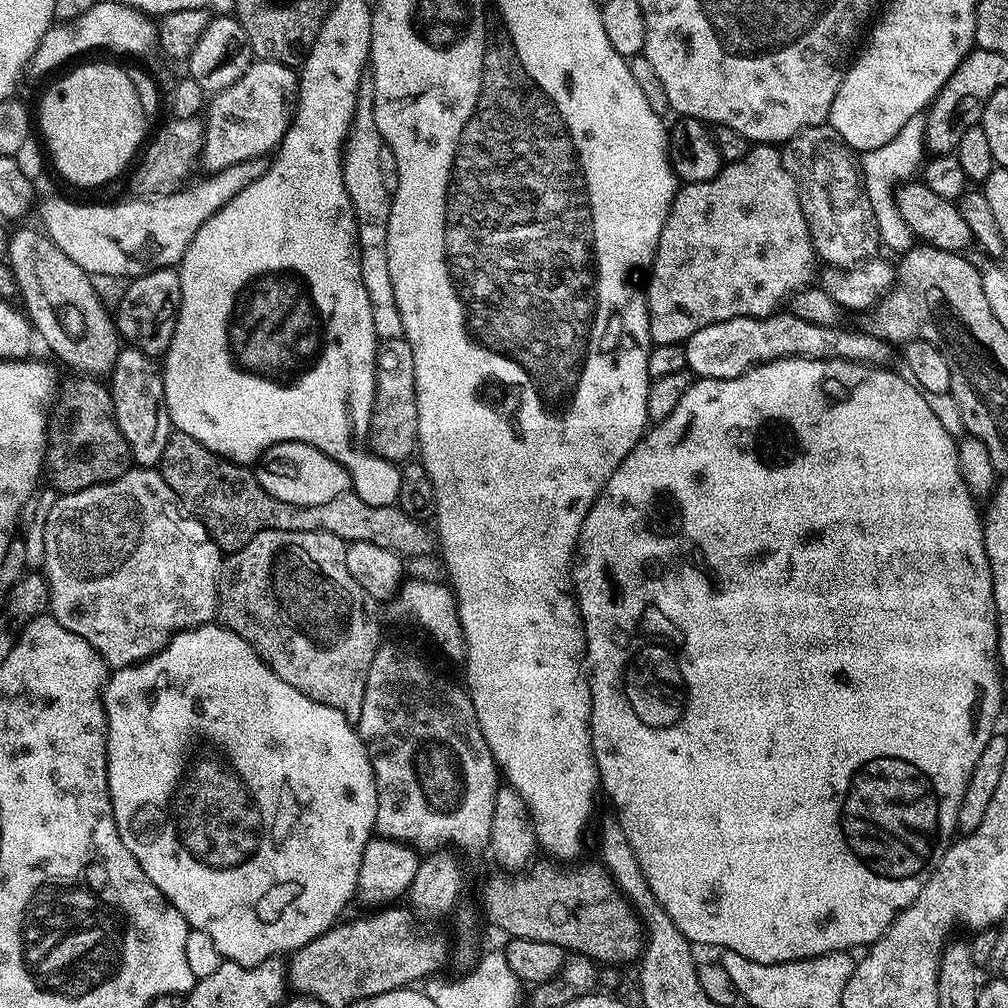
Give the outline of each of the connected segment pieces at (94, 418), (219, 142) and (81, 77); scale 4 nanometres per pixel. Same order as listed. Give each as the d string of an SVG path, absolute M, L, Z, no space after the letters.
M80 378L80 381L69 390L68 393L61 395L58 400L58 408L60 404L60 420L53 419L48 431L48 450L46 453L46 476L52 479L52 484L57 488L57 493L77 492L78 490L86 490L95 484L109 484L112 480L122 478L122 474L126 474L128 469L133 467L132 451L126 442L126 438L122 438L122 430L118 430L118 422L114 418L114 402L112 401L112 390L107 383L99 384L96 378Z
M257 59L238 82L215 93L207 101L202 116L204 142L198 160L201 165L204 163L206 173L219 173L248 160L267 157L292 125L297 91L298 76L293 69L278 62Z
M84 64L73 72L67 72L63 73L65 76L57 84L52 84L45 90L44 97L40 100L38 132L40 128L39 135L46 145L51 163L52 160L56 163L57 170L70 183L77 184L80 188L96 188L99 184L110 183L124 167L127 169L137 159L149 135L150 120L142 110L142 102L138 102L134 82L130 82L123 67L120 69L116 64Z

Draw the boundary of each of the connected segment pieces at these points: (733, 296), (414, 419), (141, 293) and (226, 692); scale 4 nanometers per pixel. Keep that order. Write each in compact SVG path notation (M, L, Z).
M753 143L749 147L748 153L741 160L733 160L725 163L721 167L720 173L712 180L706 182L694 182L693 184L684 184L683 187L673 195L672 204L668 207L668 217L662 226L662 234L658 238L656 247L656 256L652 259L652 267L648 284L646 283L646 299L648 302L648 333L652 339L653 345L657 344L678 344L683 345L698 330L702 330L711 324L726 322L730 318L739 316L771 316L781 307L784 299L795 297L804 291L817 279L818 257L816 248L812 244L812 235L806 222L806 214L802 214L802 202L798 194L798 185L794 178L786 170L786 166L780 157L781 149L774 144Z
M403 336L381 340L376 346L376 397L370 418L368 443L373 452L389 462L404 462L417 451L418 398L414 382L414 350Z
M169 266L137 276L120 296L120 305L114 308L114 323L125 345L142 350L142 354L160 358L167 353L174 338L176 320L180 317L180 273Z
M216 622L203 624L201 628L190 628L186 632L177 632L150 659L141 660L140 663L132 664L128 668L115 669L107 677L102 689L102 699L104 702L104 714L108 717L108 789L110 790L112 813L114 814L114 822L116 823L120 840L126 846L126 850L130 850L130 854L134 854L134 858L138 858L138 866L142 866L146 878L150 882L154 882L154 886L158 886L158 890L162 890L165 898L184 915L189 929L197 928L202 930L202 934L210 934L211 940L214 941L214 946L218 946L218 950L224 955L225 960L233 960L234 963L249 968L250 966L258 966L271 956L295 952L297 948L306 946L311 940L327 932L343 917L340 915L343 914L344 907L351 902L352 896L354 900L358 892L356 886L358 870L362 866L362 854L366 850L366 842L372 839L374 835L376 811L378 810L376 779L372 773L372 763L368 757L368 749L365 748L364 741L360 739L359 731L346 717L330 706L322 706L322 702L314 702L310 698L306 698L306 694L302 694L298 690L294 690L294 686L282 682L282 678L278 678L278 674L274 674L274 670L270 670L270 666L266 666L262 662L260 655L245 640L238 638L238 634L234 634L231 630Z

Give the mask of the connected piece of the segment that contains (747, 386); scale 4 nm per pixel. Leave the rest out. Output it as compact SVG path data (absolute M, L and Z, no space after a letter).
M793 358L793 359L790 359L790 360L772 360L772 361L771 361L771 362L770 362L770 363L768 363L768 364L758 364L758 365L756 365L756 367L754 367L754 368L750 368L750 369L748 369L748 371L746 371L746 372L744 372L744 373L742 373L742 375L741 375L741 376L736 376L736 377L734 377L734 378L733 378L733 379L732 379L732 380L706 380L706 379L703 379L703 378L700 378L700 379L697 379L697 380L696 380L696 381L695 381L695 382L693 382L693 383L692 383L692 385L691 385L691 386L690 386L690 390L686 390L686 394L682 394L682 402L678 402L678 406L674 406L674 410L673 410L673 412L672 412L672 413L671 413L671 414L670 414L670 418L666 418L666 419L665 419L665 420L662 420L662 421L659 421L659 422L656 422L656 423L653 423L653 424L652 424L652 425L651 425L651 427L649 427L649 428L648 428L648 429L647 429L647 431L645 431L645 434L644 434L644 437L643 437L643 438L642 438L642 439L641 439L641 440L639 440L639 441L638 441L638 442L637 442L637 443L636 443L636 445L635 445L635 446L634 446L634 450L630 450L630 454L626 454L626 458L622 458L622 462L621 462L621 463L620 463L620 465L619 465L619 466L618 466L618 470L614 470L614 474L610 474L610 478L609 478L609 479L608 479L608 485L607 485L607 486L606 486L606 487L604 487L604 490L603 490L603 492L601 492L601 494L600 494L600 496L599 496L599 497L598 497L598 499L597 499L597 500L596 500L596 501L595 501L595 502L594 502L594 506L590 506L590 514L586 514L586 522L582 522L582 530L581 530L581 531L580 531L580 533L579 533L579 534L578 534L578 542L577 542L577 543L576 543L576 554L575 554L575 557L574 557L574 567L573 567L573 570L572 570L572 579L573 579L573 581L574 581L574 595L575 595L575 598L576 598L576 602L577 602L577 604L579 604L579 605L580 605L580 617L581 617L581 618L582 618L582 622L583 622L583 623L584 623L584 654L583 654L583 657L582 657L582 664L583 664L583 667L584 667L584 668L585 668L585 669L586 669L586 679L587 679L587 682L588 682L588 689L589 689L589 690L590 690L590 698L591 698L591 699L592 699L592 718L591 718L591 721L590 721L590 727L591 727L591 729L592 729L592 753L593 753L593 754L594 754L594 758L595 758L595 759L596 759L596 771L597 771L597 772L599 772L599 774L600 774L600 784L601 784L601 785L602 785L602 792L605 792L605 794L606 794L606 795L608 795L608 796L609 796L609 798L610 798L610 799L612 799L612 804L613 804L613 806L614 806L614 807L616 807L616 812L614 812L614 816L615 816L615 819L617 819L617 820L619 820L619 822L620 822L620 825L621 825L621 826L622 826L622 830L623 830L623 831L624 831L624 833L625 833L625 834L626 834L626 838L627 838L627 839L628 839L628 841L629 841L629 842L630 842L630 846L631 846L631 847L632 847L632 849L633 849L633 850L634 850L634 854L635 854L635 855L636 855L636 857L637 857L637 858L638 858L638 866L642 866L642 874L646 874L646 882L647 882L647 883L648 883L648 885L649 885L649 886L650 886L650 890L651 890L651 891L652 891L652 893L653 893L653 894L654 894L654 898L658 898L658 902L659 902L659 903L660 903L660 905L661 905L661 906L663 906L663 907L664 907L664 909L665 909L665 910L666 910L666 914L670 914L670 918L671 918L671 919L672 919L672 921L673 921L673 922L674 922L674 926L678 926L678 930L679 930L679 931L680 931L680 933L681 933L681 934L683 934L683 936L685 936L685 937L686 937L686 938L687 938L687 940L688 940L688 941L690 941L690 942L691 942L691 943L692 943L692 944L693 944L693 945L696 945L696 946L699 946L699 944L709 944L709 946L710 946L710 947L712 947L712 948L720 948L720 949L719 949L719 950L727 950L727 951L730 951L730 952L737 952L737 953L738 953L738 954L742 954L742 958L750 958L750 959L751 959L751 960L753 960L753 961L754 961L754 962L762 962L762 963L763 963L763 964L785 964L785 963L786 963L786 962L790 962L790 961L791 961L791 960L805 960L805 959L806 959L806 958L814 958L814 957L815 957L815 956L827 956L827 955L828 955L828 953L829 953L829 952L848 952L848 951L849 951L849 950L853 950L853 949L852 949L852 948L860 948L860 947L861 947L861 948L860 948L860 949L863 949L863 948L864 948L864 947L865 947L865 946L871 946L871 945L873 945L873 944L875 944L875 943L876 943L876 941L877 941L877 940L879 940L879 939L880 939L880 937L881 937L881 936L883 936L883 935L884 935L884 931L885 931L885 930L886 930L886 929L887 929L887 928L888 928L888 925L889 925L889 924L891 924L891 923L892 923L892 921L893 921L893 920L895 920L895 919L896 919L896 917L897 917L897 915L898 915L898 914L899 914L899 913L901 913L901 912L903 912L903 911L904 911L904 909L906 909L906 908L908 908L908 907L909 907L909 906L910 906L910 905L912 905L912 903L913 903L913 902L914 902L914 898L918 898L918 894L919 894L919 893L920 893L920 891L921 891L921 890L922 890L922 886L923 886L923 885L924 885L924 883L926 883L926 882L927 882L927 881L928 881L928 879L929 879L929 878L930 878L930 874L931 874L931 873L932 873L932 871L933 871L933 870L934 870L934 869L935 869L935 868L936 868L936 867L937 867L937 866L938 866L938 862L942 862L942 858L943 858L943 857L944 857L944 855L945 855L945 854L946 854L946 850L947 850L947 849L948 849L948 845L949 845L949 844L951 844L951 843L953 843L953 840L954 840L954 837L955 837L955 836L956 836L956 835L957 835L957 832L958 832L958 829L957 829L957 826L956 826L956 819L957 819L957 818L958 818L958 810L959 810L959 809L960 809L960 803L961 803L961 802L962 802L962 794L963 794L963 793L964 793L964 791L965 791L965 790L966 790L966 786L967 786L967 785L968 785L968 779L969 779L969 778L970 778L970 774L971 774L971 773L972 773L972 771L973 771L973 770L974 770L974 766L975 766L975 765L976 765L976 763L977 763L977 762L978 762L978 757L980 757L980 755L981 755L981 754L982 754L982 750L986 750L986 742L990 742L990 738L991 738L991 737L992 737L992 736L993 736L993 735L994 735L994 733L995 733L995 732L996 732L996 731L997 731L997 728L996 728L996 719L998 719L998 718L999 718L999 716L1000 716L1000 687L1002 687L1002 681L1001 681L1001 679L1000 679L1000 666L999 666L999 663L998 663L998 657L997 657L997 655L996 655L996 643L997 643L997 642L998 642L998 630L997 630L997 629L996 629L996 603L995 603L995 602L994 602L994 582L993 582L993 581L992 581L992 571L991 571L991 570L990 570L990 558L986 558L986 546L985 546L985 545L984 545L984 525L983 525L983 523L982 523L982 512L981 512L981 514L980 514L980 512L979 512L979 510L978 510L978 509L976 509L976 504L977 504L977 501L976 501L976 500L975 500L975 499L974 499L974 497L973 497L973 494L972 494L972 492L971 492L971 490L970 490L970 489L969 489L969 488L968 488L968 487L967 487L967 486L966 486L966 482L965 482L965 481L964 481L964 479L963 479L963 478L962 478L962 474L961 474L961 473L960 473L960 471L959 471L959 470L958 470L958 454L957 454L957 453L956 453L956 450L957 450L957 447L958 447L958 444L957 444L957 441L956 441L956 440L955 440L955 439L954 439L954 440L953 440L953 441L952 441L952 436L951 436L951 434L950 434L950 433L948 433L948 432L947 432L947 430L946 430L946 429L944 429L944 424L943 424L943 422L942 422L942 421L940 421L940 416L939 416L939 414L938 414L938 413L936 413L936 412L935 412L935 410L934 410L934 409L932 409L932 404L933 404L933 401L932 401L932 400L931 400L931 399L929 399L929 397L928 397L928 396L927 396L927 395L925 395L925 393L924 393L924 392L923 392L923 391L921 391L921 389L920 389L920 388L919 388L919 387L917 387L917 385L916 385L916 384L915 384L915 383L913 383L913 381L912 381L912 380L911 380L911 379L909 379L909 377L908 377L908 376L907 376L907 375L904 375L904 374L901 374L901 376L899 376L899 374L898 374L898 373L896 373L896 372L887 372L887 370L886 370L886 369L884 369L884 368L868 368L868 367L872 367L872 366L869 366L869 365L868 365L868 364L867 364L867 363L864 363L864 362L857 362L857 361L855 361L855 360L806 360L806 359L803 359L803 358Z

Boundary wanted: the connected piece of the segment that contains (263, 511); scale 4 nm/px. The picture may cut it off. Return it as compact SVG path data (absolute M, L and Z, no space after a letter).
M172 431L166 450L162 450L158 471L166 486L174 490L176 499L202 522L202 526L206 526L213 542L224 554L237 552L262 530L325 532L346 542L357 540L382 546L382 550L395 552L401 558L428 556L432 552L432 544L434 548L434 536L430 528L428 533L427 523L415 520L396 504L371 504L352 490L338 494L338 498L322 502L319 506L282 502L282 498L274 498L274 494L260 485L251 467L233 464L202 446L202 442L190 438L190 434Z

